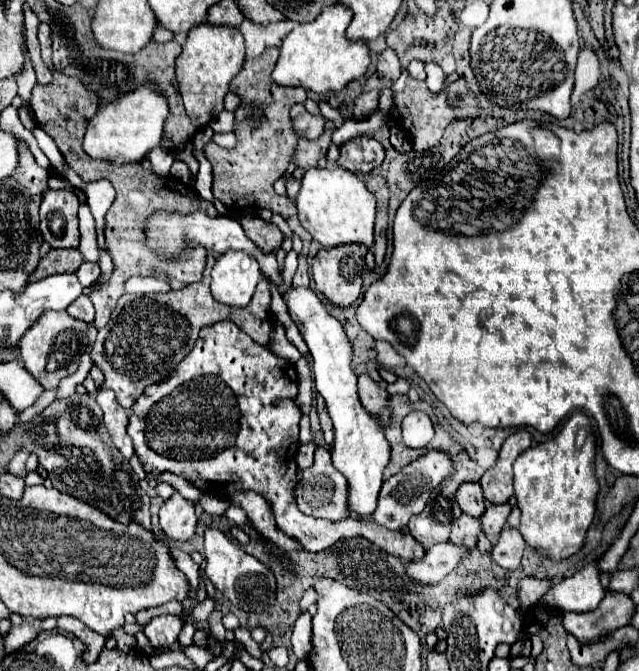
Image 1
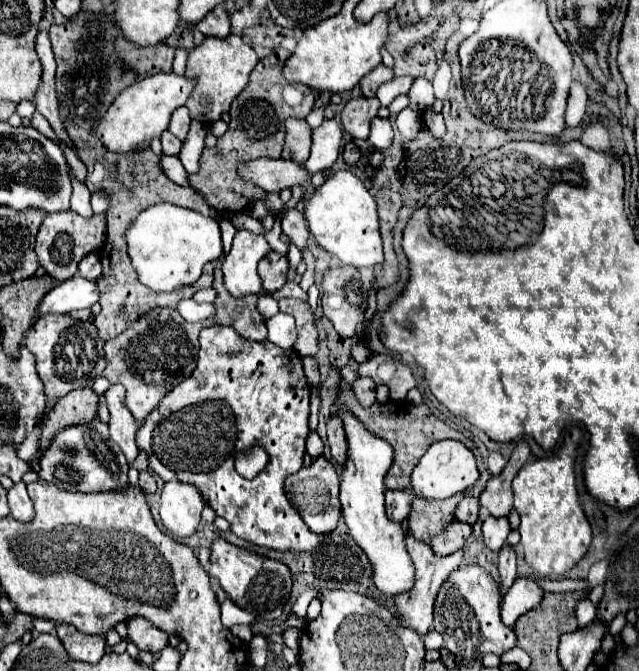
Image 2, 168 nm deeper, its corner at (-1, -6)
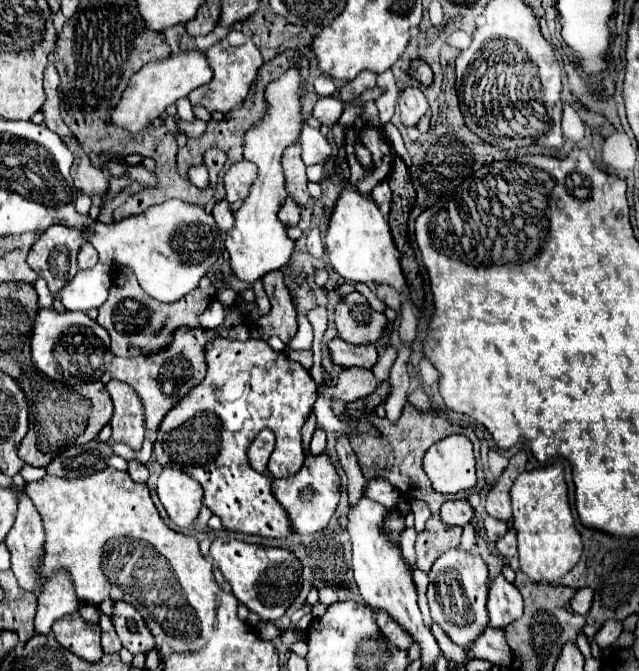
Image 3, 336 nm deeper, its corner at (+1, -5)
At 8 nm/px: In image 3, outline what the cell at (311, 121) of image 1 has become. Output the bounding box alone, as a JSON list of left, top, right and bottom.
[281,143,311,207]

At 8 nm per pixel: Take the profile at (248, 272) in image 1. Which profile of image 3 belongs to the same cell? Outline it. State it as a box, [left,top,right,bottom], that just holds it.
[225,67,305,283]

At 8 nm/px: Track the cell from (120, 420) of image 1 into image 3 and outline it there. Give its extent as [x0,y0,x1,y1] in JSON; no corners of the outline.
[105,379,145,451]

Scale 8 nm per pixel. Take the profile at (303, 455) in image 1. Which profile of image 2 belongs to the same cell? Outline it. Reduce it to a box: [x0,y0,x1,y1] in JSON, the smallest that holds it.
[307,432,323,458]

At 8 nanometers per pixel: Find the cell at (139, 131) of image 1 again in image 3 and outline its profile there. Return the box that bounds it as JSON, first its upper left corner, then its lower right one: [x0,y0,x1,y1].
[113,49,213,133]

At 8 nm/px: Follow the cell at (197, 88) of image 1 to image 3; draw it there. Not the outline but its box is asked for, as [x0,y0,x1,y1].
[189,31,263,113]

